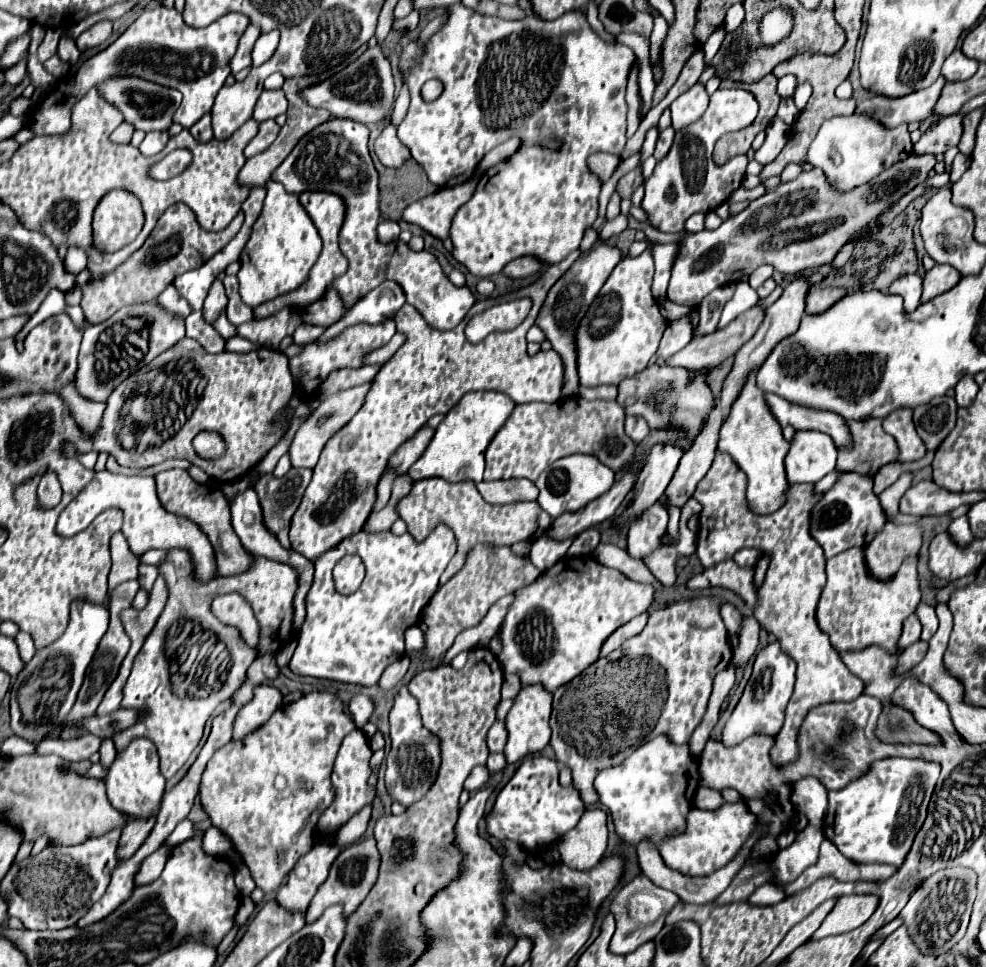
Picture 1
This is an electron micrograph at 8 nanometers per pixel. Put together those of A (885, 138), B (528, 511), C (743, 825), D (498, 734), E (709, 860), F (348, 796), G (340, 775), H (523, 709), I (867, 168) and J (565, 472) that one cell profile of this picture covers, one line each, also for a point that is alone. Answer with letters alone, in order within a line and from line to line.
A I
B
C E
D
F G
H
J

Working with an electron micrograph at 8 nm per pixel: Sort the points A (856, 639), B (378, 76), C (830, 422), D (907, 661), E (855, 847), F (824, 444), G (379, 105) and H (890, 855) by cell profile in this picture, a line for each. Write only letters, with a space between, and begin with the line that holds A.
A
B G
C
D
E H
F

